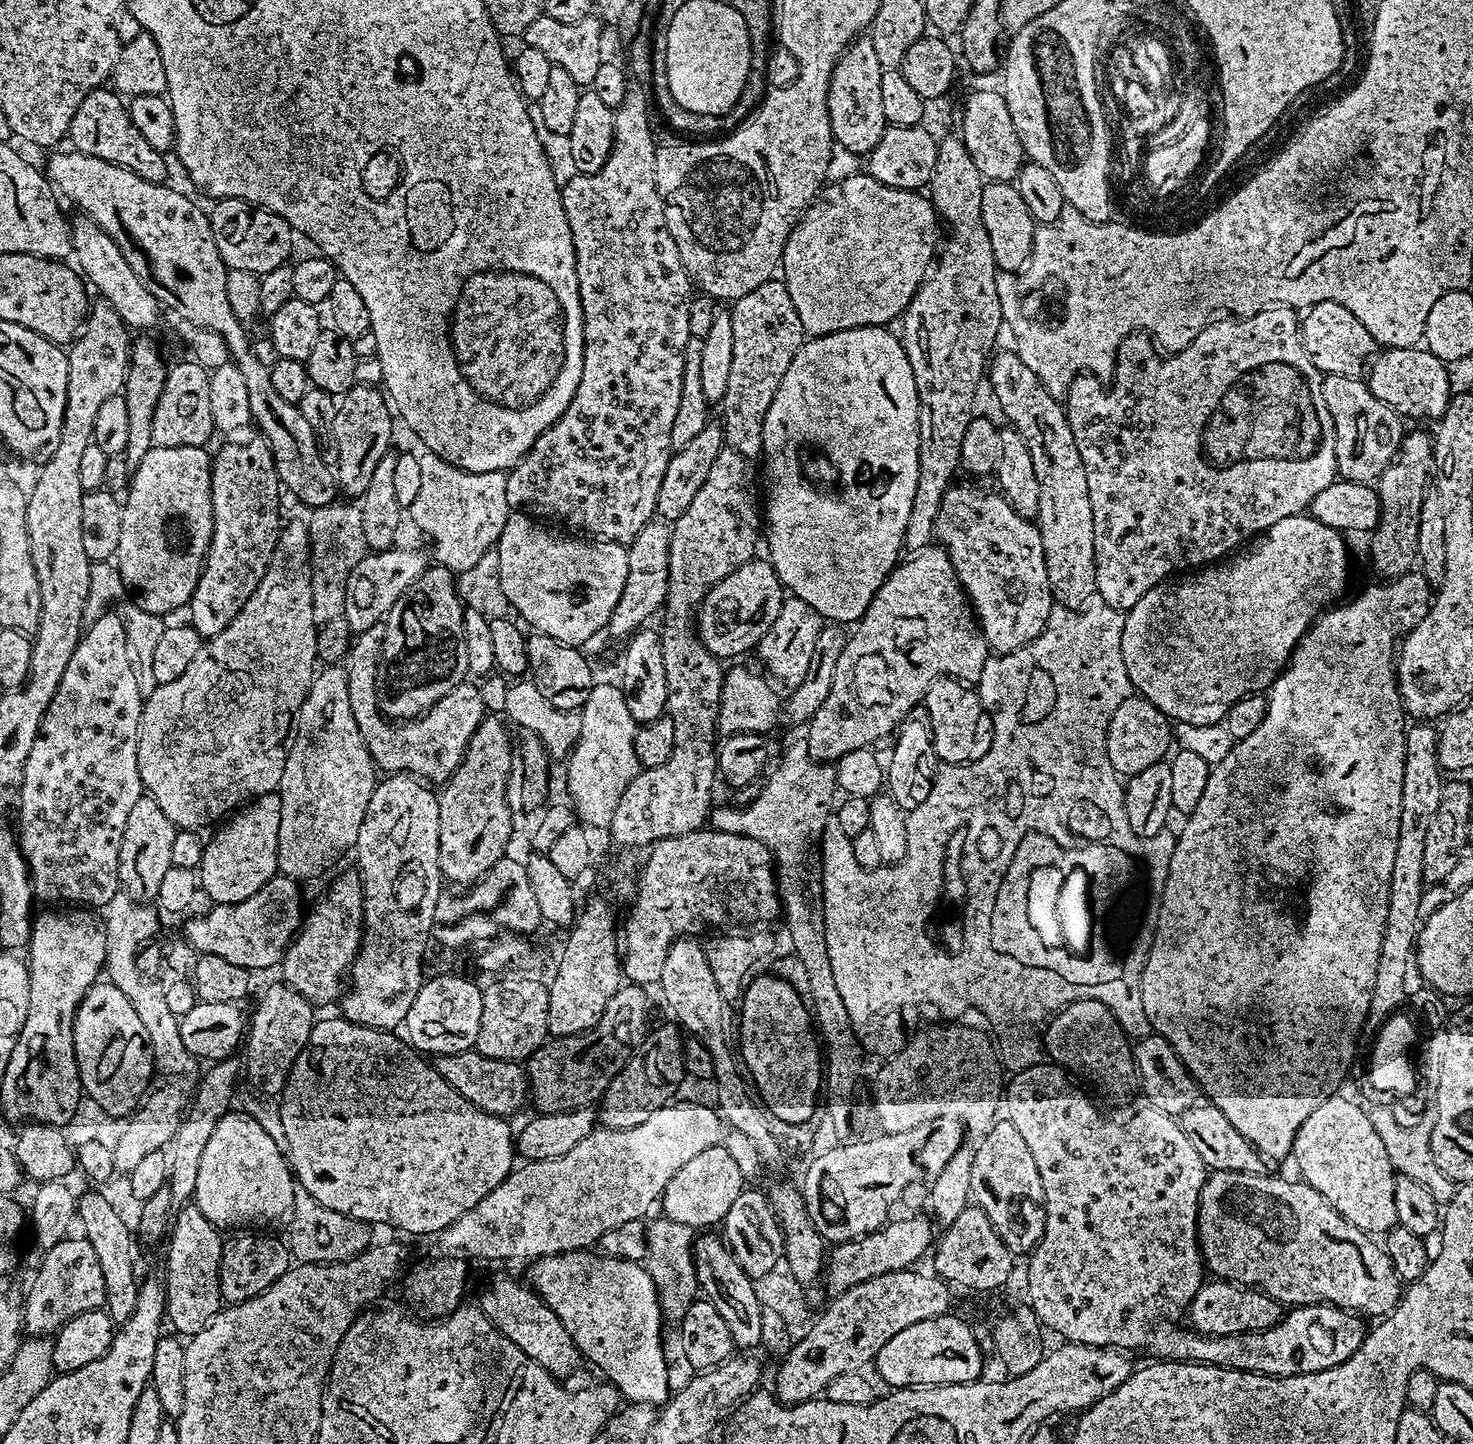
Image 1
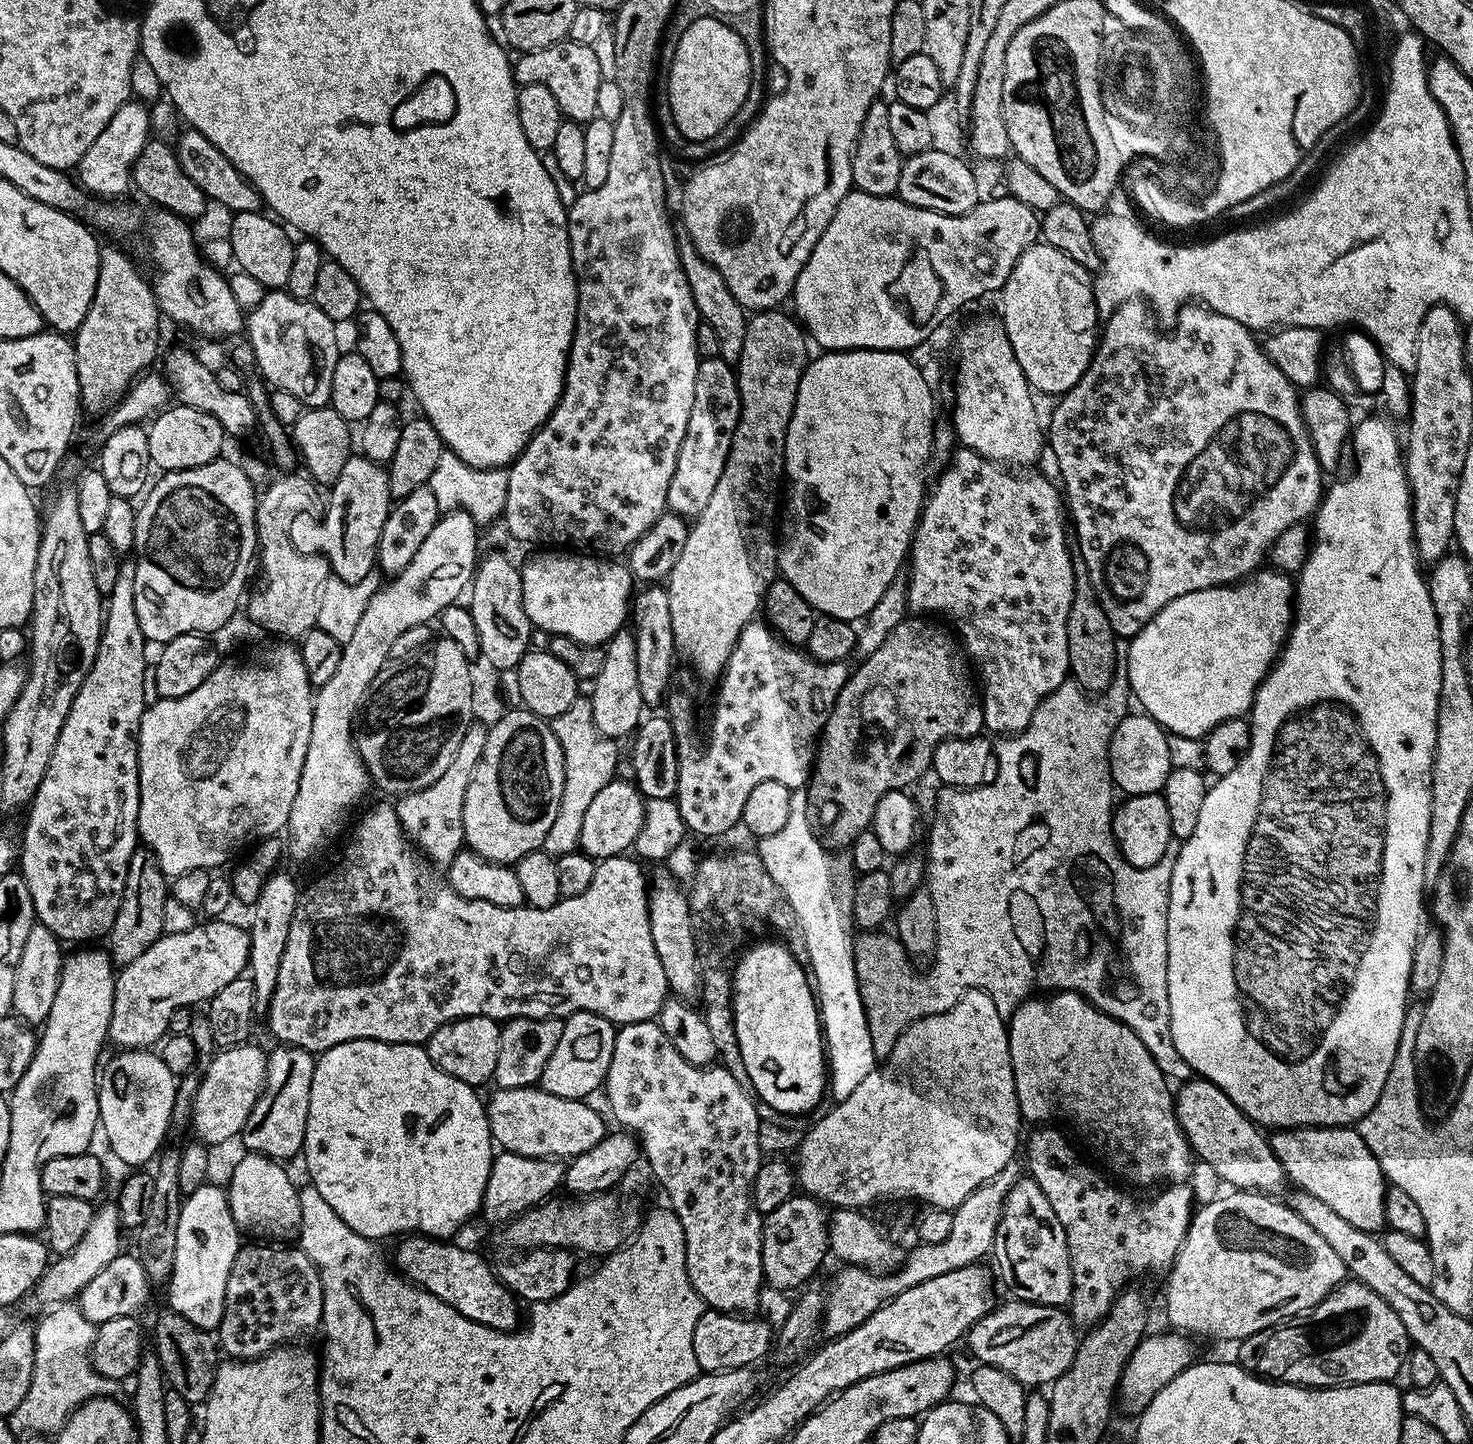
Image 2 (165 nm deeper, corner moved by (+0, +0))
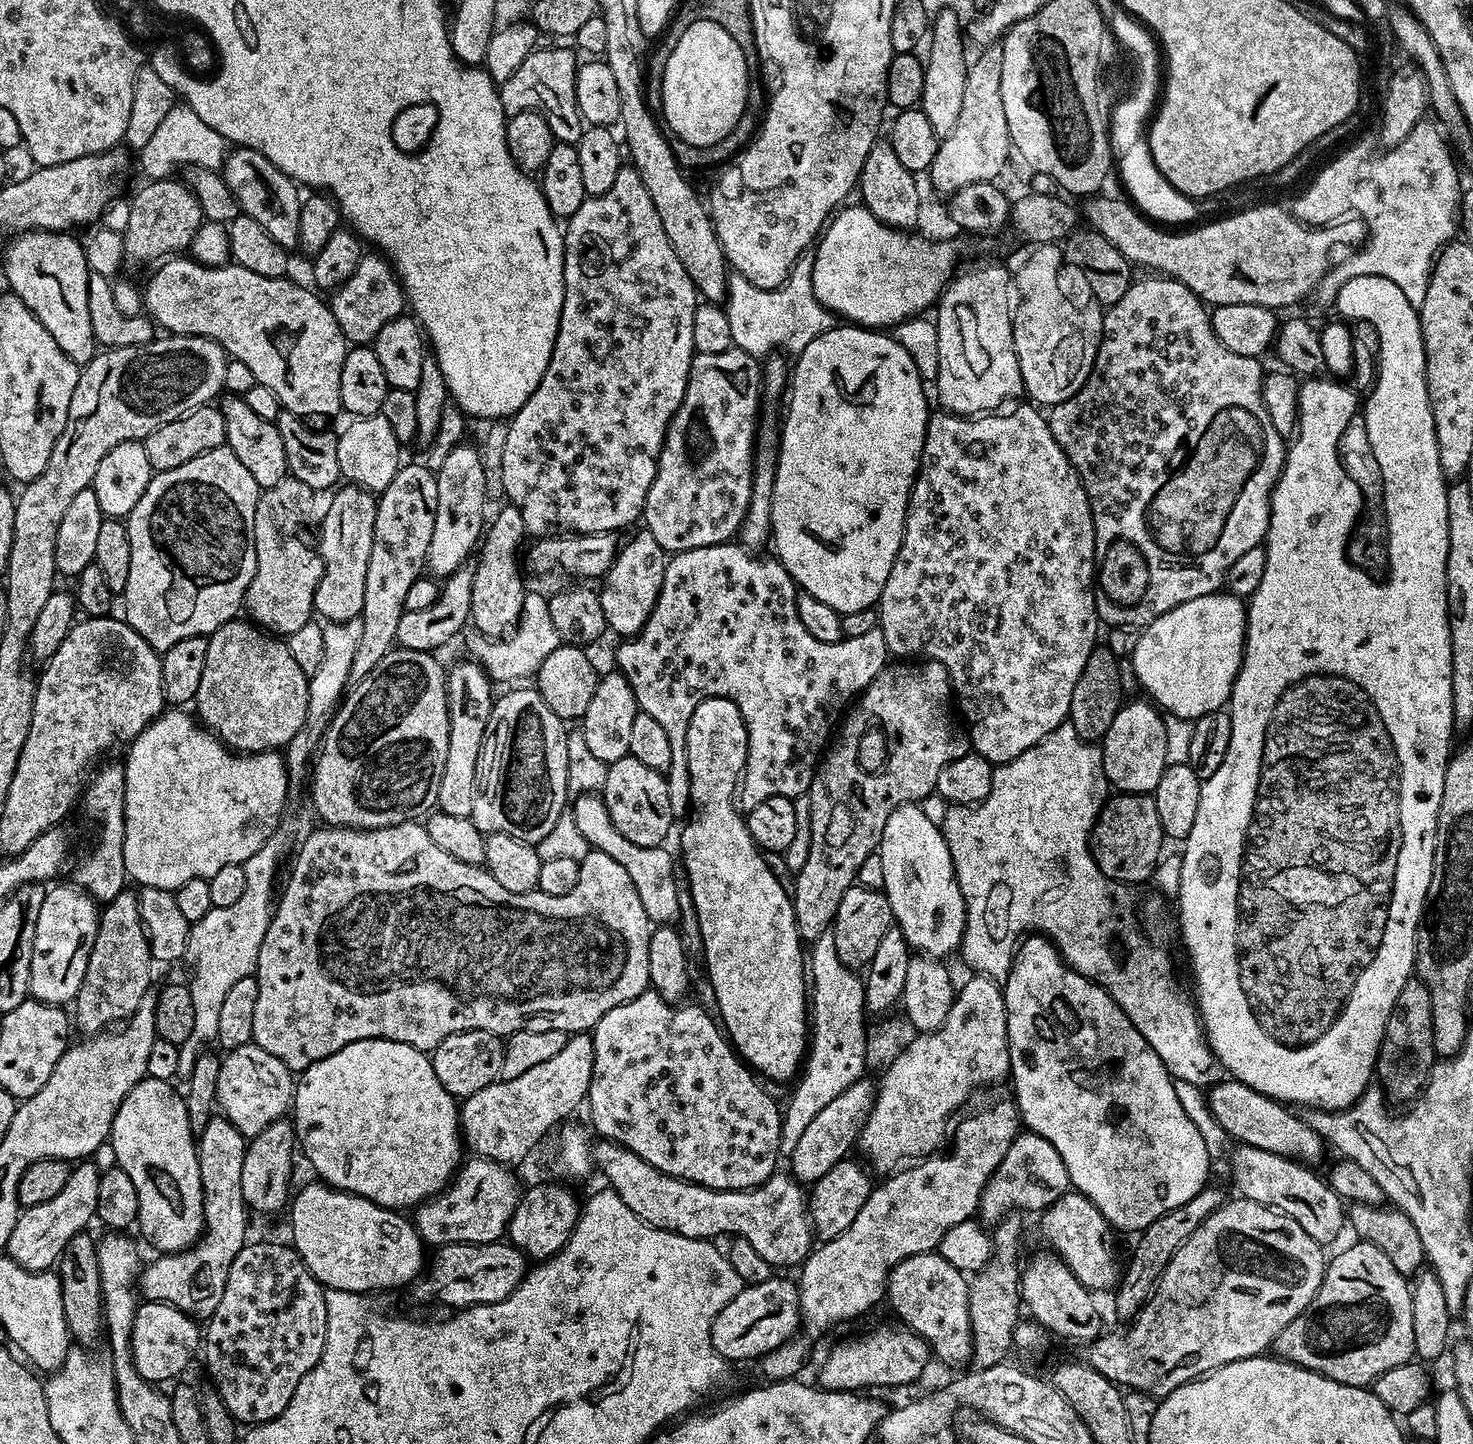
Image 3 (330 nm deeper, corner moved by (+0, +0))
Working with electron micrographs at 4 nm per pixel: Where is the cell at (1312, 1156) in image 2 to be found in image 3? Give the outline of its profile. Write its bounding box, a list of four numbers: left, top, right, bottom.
[1206,1078,1326,1166]

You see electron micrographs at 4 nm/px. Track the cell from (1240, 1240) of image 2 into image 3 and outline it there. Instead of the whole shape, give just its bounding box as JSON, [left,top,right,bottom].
[1090,1199,1325,1398]

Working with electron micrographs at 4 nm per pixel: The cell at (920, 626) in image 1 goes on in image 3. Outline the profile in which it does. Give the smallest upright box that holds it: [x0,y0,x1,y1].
[791,674,970,942]

